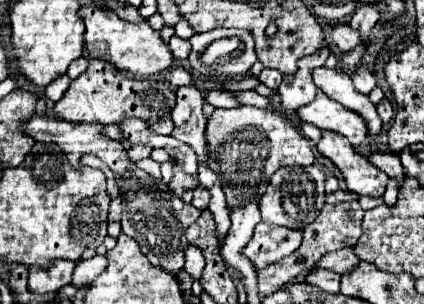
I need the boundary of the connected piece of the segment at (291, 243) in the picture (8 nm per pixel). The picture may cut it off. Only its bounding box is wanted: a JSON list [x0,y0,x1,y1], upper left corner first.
[242,222,302,268]

